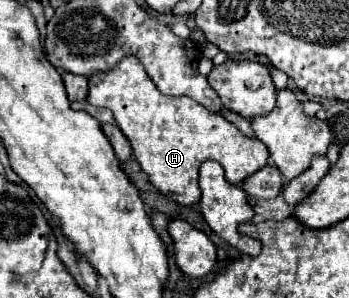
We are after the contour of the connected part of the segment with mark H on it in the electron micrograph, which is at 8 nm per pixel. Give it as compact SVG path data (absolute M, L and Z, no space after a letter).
M133 55L125 57L111 71L89 77L87 101L95 107L113 111L119 129L131 141L133 155L149 175L149 181L163 195L185 207L199 203L201 189L197 173L203 161L219 161L225 169L227 181L233 185L241 185L269 161L269 149L259 139L245 137L221 113L211 113L187 97L173 99L159 93L151 77L147 77L141 61Z

